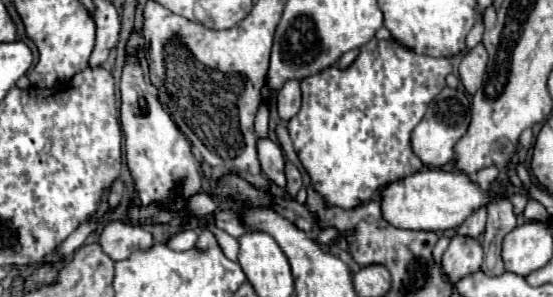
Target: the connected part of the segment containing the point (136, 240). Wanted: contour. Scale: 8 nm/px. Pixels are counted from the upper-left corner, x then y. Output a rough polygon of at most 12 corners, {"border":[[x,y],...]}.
{"border":[[129,221],[105,225],[99,245],[113,261],[149,249],[153,237]]}

